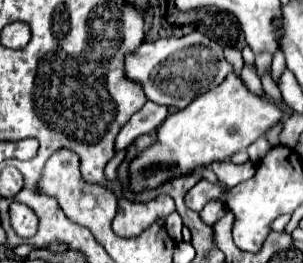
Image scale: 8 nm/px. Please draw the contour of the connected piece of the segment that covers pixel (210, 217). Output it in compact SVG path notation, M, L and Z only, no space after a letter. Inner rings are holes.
M220 201L220 203L208 203L208 207L204 207L204 211L200 211L200 217L204 223L208 225L214 225L220 217L224 217L226 213L226 203Z

